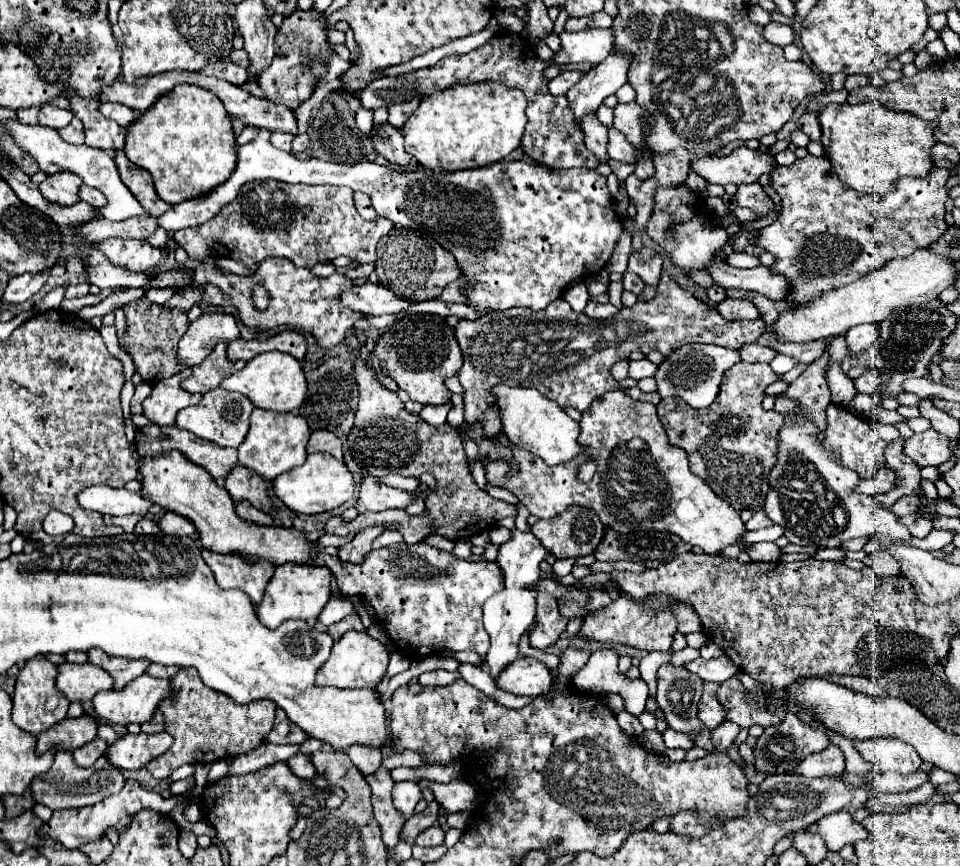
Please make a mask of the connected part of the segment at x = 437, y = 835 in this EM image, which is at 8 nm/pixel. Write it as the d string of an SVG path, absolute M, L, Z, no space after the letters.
M433 825L433 827L425 829L421 835L417 835L415 845L419 845L419 847L433 847L433 845L441 845L443 839L445 839L443 829L437 827L437 825Z

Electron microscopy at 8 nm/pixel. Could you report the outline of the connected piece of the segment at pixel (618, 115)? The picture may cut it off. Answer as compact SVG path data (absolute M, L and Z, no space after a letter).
M631 101L631 103L627 103L627 105L617 105L615 107L615 119L613 119L613 127L617 129L617 131L621 131L625 137L627 137L627 141L631 143L631 145L635 145L637 149L641 147L641 145L645 145L645 139L643 139L643 133L641 133L641 125L639 125L639 119L641 117L645 117L645 113L643 113L643 109L641 107L637 107L637 103L635 101Z

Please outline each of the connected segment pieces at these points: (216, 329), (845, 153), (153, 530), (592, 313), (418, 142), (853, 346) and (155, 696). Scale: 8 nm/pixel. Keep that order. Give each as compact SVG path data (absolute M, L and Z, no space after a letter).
M203 313L197 317L179 341L177 357L181 363L201 363L219 341L233 341L239 337L239 327L229 313Z
M831 103L819 113L819 125L821 125L821 143L825 145L825 155L829 157L835 173L839 179L849 185L855 191L861 193L877 193L887 195L893 191L893 181L899 177L925 177L933 163L929 157L929 149L935 143L935 123L925 121L917 115L905 113L905 111L891 111L883 107L881 103L861 103L861 105L849 105L849 103Z
M143 517L143 519L137 523L135 531L137 531L137 533L145 533L145 535L157 535L157 533L159 533L159 525L157 525L157 521Z
M589 301L585 307L585 315L589 315L591 319L607 319L607 317L613 317L615 313L617 313L617 307L613 303Z
M495 81L457 83L453 87L423 97L417 111L403 125L405 149L417 159L419 165L433 171L457 171L457 169L485 167L497 163L521 145L521 137L527 123L525 107L527 107L527 99L521 89L509 89Z
M865 323L865 325L857 325L857 327L849 329L845 333L845 337L847 337L847 347L849 347L849 357L855 357L877 341L879 331L877 331L875 323Z
M149 675L137 677L121 691L101 691L93 697L95 713L105 723L129 725L145 723L157 711L159 701L171 693L167 679L153 679Z

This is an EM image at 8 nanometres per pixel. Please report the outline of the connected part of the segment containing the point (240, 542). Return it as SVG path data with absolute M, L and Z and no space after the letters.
M169 451L159 453L155 459L149 455L139 457L139 473L141 477L141 495L157 505L161 505L167 511L179 513L193 521L201 535L201 543L205 549L217 551L217 553L229 553L229 551L241 551L241 555L257 555L261 559L273 559L273 563L281 565L285 561L295 563L311 563L311 555L315 551L315 545L303 537L303 533L295 529L283 529L283 527L263 527L249 521L243 521L235 515L235 503L229 499L229 493L221 489L213 477L197 467L193 461L189 461L181 451Z

